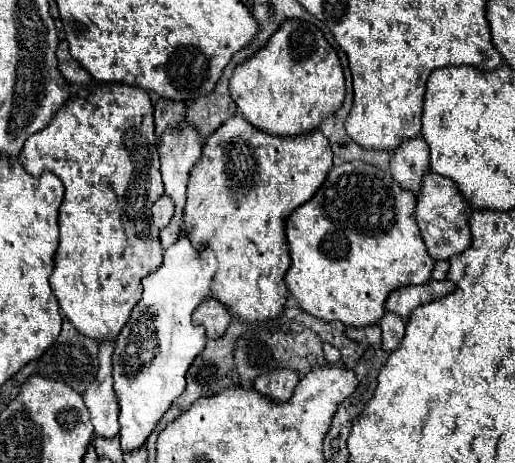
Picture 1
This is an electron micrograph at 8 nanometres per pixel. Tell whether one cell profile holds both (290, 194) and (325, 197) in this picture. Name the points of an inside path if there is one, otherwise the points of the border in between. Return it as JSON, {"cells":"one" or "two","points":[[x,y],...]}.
{"cells":"two","points":[[286,274],[291,260],[290,247],[286,236],[287,219],[295,209],[298,209],[313,198],[313,195],[328,178],[329,171],[333,167]]}

